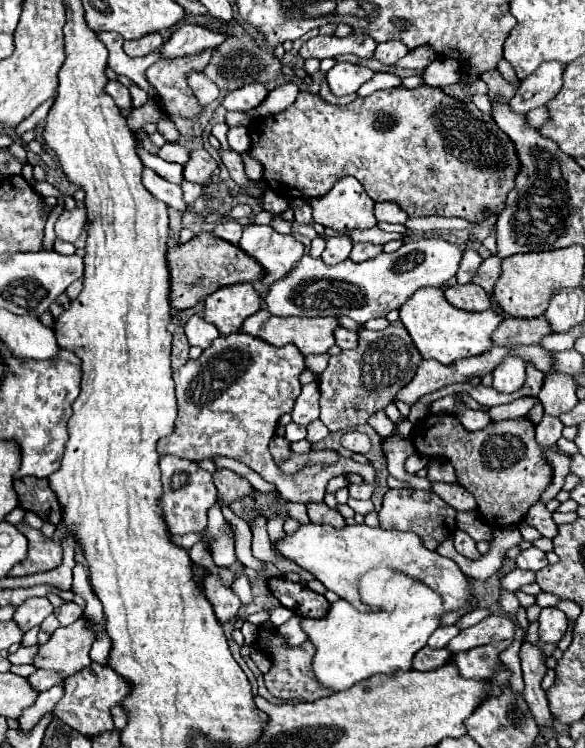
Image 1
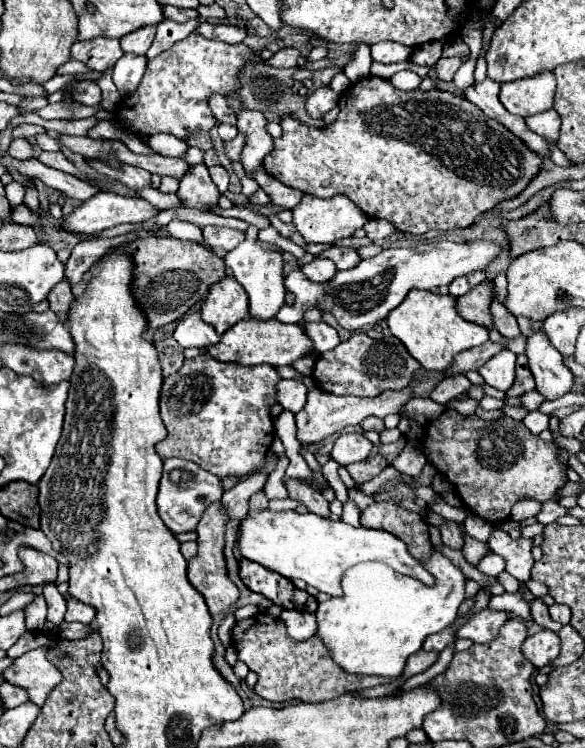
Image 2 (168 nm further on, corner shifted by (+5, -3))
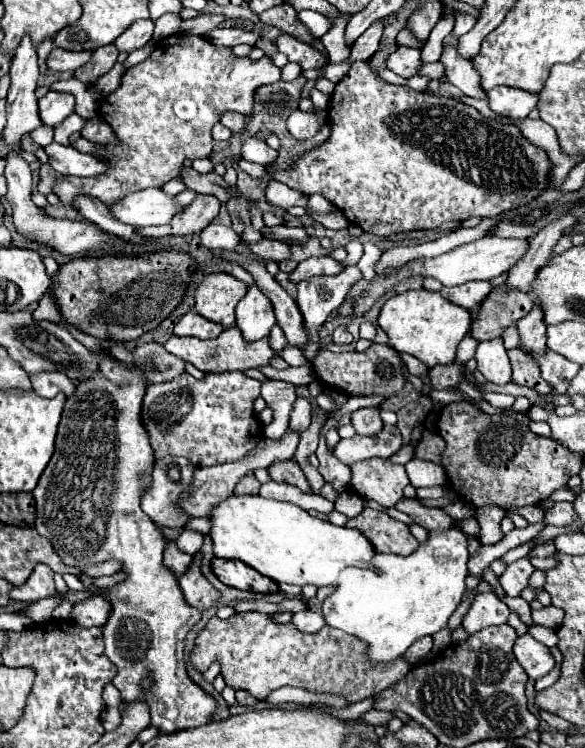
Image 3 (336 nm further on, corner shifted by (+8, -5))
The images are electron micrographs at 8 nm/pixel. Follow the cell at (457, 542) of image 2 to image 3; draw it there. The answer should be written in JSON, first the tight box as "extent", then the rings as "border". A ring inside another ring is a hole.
{"extent":[396,499,452,533],"border":[[[400,499],[396,503],[396,509],[410,515],[418,525],[422,525],[426,531],[436,531],[436,533],[444,533],[452,527],[452,517],[448,517],[442,509],[434,509],[434,507],[424,507],[422,503],[418,503],[418,499]]]}

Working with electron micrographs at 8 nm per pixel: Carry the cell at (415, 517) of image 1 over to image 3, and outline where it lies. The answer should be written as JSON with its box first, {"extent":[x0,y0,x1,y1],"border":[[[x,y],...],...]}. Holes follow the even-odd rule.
{"extent":[346,509,418,555],"border":[[[364,509],[360,515],[352,517],[346,527],[358,529],[366,533],[366,537],[374,543],[378,553],[396,553],[396,555],[410,555],[418,549],[416,537],[410,533],[408,525],[388,517],[382,511]]]}

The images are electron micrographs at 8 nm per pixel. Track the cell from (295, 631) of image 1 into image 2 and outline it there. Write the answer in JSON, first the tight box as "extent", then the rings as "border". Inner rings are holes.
{"extent":[281,609,317,641],"border":[[[285,609],[281,613],[281,619],[287,625],[289,637],[293,637],[297,641],[305,641],[307,637],[313,637],[317,633],[315,613],[299,613],[295,609]]]}

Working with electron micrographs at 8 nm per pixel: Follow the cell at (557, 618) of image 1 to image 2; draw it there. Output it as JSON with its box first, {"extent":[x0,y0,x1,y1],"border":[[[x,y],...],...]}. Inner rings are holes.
{"extent":[521,629,561,669],"border":[[[543,629],[543,631],[535,633],[535,635],[529,635],[523,641],[521,651],[537,669],[541,669],[541,667],[545,667],[545,665],[549,665],[551,661],[557,659],[559,647],[561,645],[559,645],[557,633],[553,633],[549,629]]]}

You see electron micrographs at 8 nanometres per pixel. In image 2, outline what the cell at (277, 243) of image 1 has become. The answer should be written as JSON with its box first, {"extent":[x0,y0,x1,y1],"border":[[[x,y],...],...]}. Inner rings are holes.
{"extent":[225,225,285,321],"border":[[[249,225],[245,231],[245,241],[225,255],[225,265],[231,269],[233,277],[245,287],[249,295],[249,315],[257,321],[275,319],[277,309],[281,309],[285,301],[285,285],[283,285],[283,257],[279,251],[267,251],[259,245],[257,227]]]}

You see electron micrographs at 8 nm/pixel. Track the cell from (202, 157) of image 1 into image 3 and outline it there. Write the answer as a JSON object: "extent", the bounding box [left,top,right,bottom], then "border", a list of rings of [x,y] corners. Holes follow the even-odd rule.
{"extent":[138,195,220,237],"border":[[[196,195],[196,199],[184,207],[180,213],[174,215],[174,219],[168,225],[156,225],[156,227],[142,227],[138,233],[142,237],[166,237],[166,235],[192,235],[196,231],[202,231],[212,223],[212,219],[220,211],[220,201],[214,195]]]}

